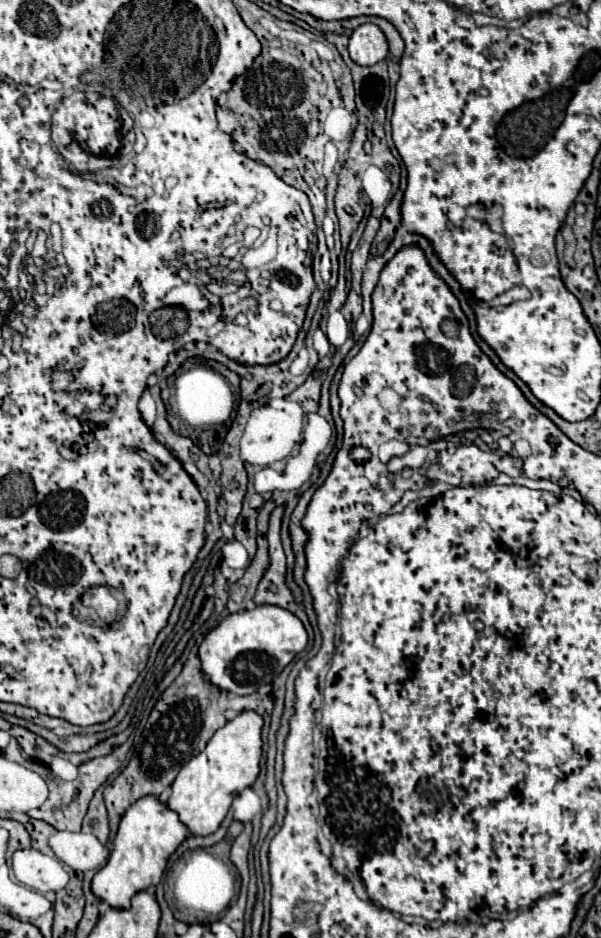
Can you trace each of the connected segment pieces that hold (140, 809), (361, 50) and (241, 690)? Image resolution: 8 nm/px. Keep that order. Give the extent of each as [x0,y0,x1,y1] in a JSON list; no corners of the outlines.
[[91,796,187,910],[349,24,387,66],[199,606,307,696]]

